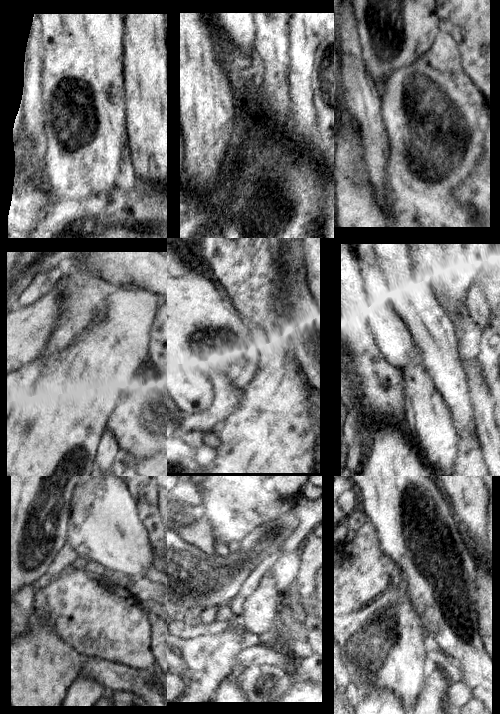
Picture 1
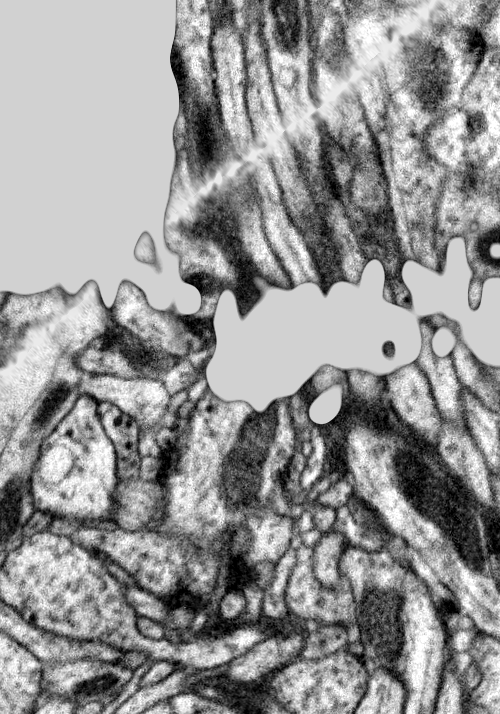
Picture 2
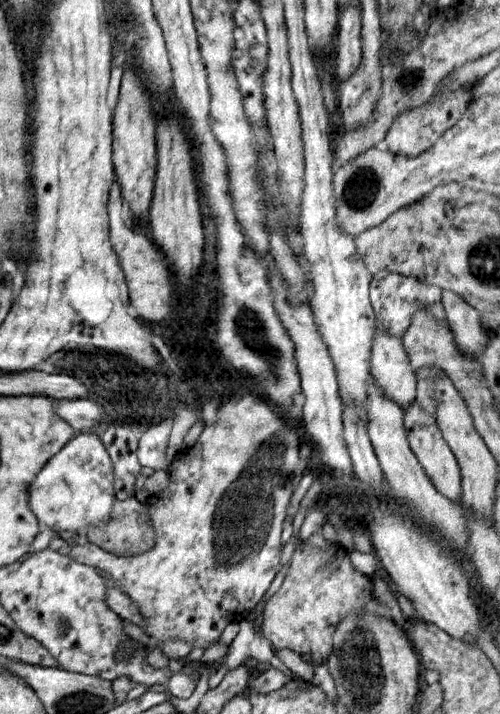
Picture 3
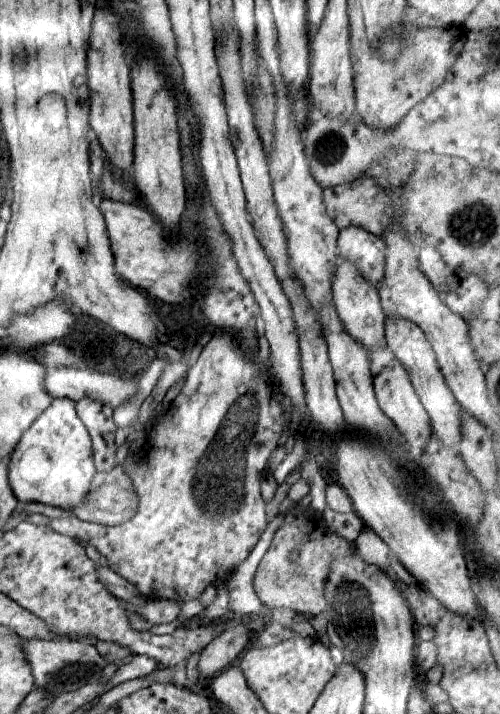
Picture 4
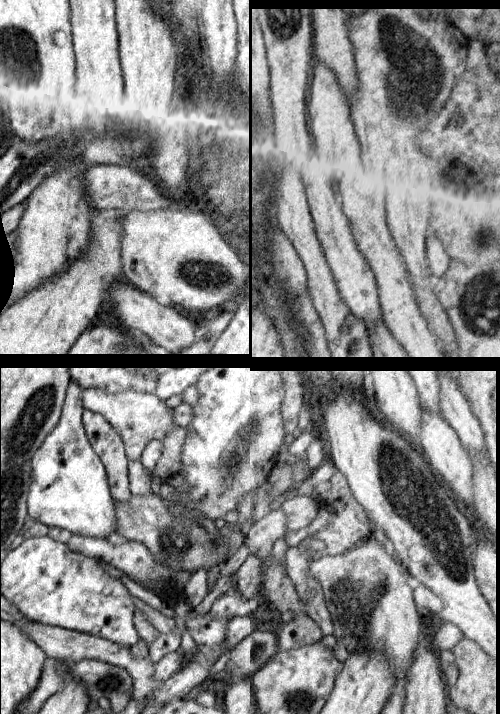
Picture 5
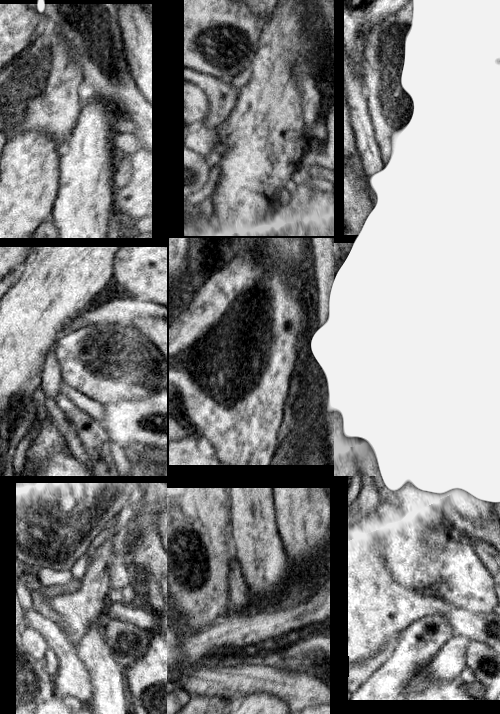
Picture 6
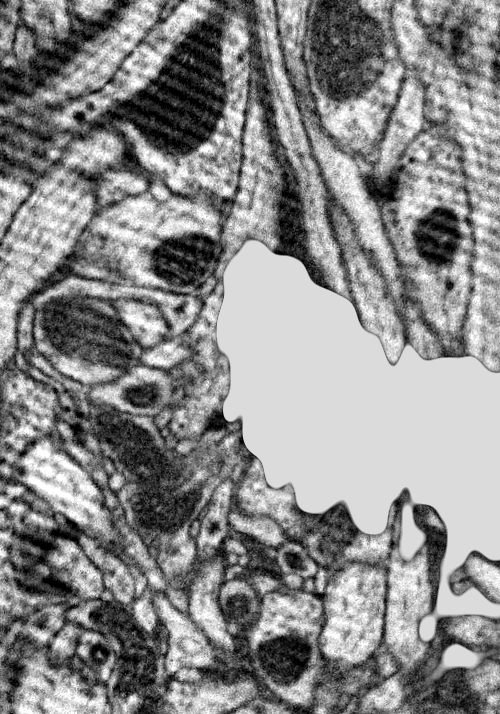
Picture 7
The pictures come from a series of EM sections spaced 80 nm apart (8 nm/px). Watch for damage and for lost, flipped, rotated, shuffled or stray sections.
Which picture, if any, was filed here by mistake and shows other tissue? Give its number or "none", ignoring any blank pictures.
none

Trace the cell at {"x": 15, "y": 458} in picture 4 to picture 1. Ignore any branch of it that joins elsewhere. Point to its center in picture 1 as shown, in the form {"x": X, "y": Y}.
{"x": 103, "y": 523}

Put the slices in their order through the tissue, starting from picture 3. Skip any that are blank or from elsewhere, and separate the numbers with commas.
3, 4, 2, 5, 1, 6, 7

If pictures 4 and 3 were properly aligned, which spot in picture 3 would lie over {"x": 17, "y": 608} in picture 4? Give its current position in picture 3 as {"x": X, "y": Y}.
{"x": 34, "y": 639}

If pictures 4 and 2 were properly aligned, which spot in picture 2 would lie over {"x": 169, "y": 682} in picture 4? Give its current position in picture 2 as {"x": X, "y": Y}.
{"x": 185, "y": 690}

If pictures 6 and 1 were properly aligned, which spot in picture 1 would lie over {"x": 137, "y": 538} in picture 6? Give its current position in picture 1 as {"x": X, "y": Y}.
{"x": 289, "y": 584}

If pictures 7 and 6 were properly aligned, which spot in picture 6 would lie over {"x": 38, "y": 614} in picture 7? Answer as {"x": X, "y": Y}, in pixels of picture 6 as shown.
{"x": 429, "y": 618}

